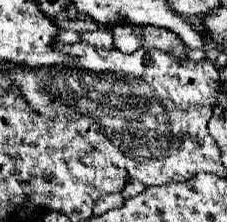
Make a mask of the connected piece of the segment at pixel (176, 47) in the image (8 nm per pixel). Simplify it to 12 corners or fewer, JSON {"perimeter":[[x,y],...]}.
{"perimeter":[[121,20],[109,30],[115,48],[133,54],[157,48],[181,56],[183,42],[171,30]]}

